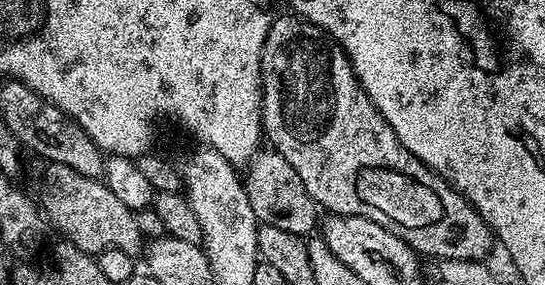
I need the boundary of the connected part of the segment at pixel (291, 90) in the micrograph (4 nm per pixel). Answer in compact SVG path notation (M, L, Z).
M276 16L272 20L269 35L263 44L263 54L261 55L263 131L266 140L271 140L270 148L274 152L285 155L285 159L289 159L293 171L297 171L297 175L301 175L301 183L305 183L305 191L309 191L309 195L313 195L313 199L318 201L328 214L373 219L373 223L381 223L381 227L392 229L395 234L401 239L405 239L405 243L413 246L415 252L424 258L435 257L434 259L445 261L483 261L487 259L491 253L491 245L493 246L493 234L491 228L485 223L485 219L468 203L466 197L462 197L452 185L443 180L439 174L434 173L429 166L417 160L403 146L401 139L397 139L393 127L389 127L389 123L385 123L385 119L379 114L377 107L369 99L369 95L359 85L359 80L355 78L355 72L351 66L351 60L348 59L343 48L313 23L303 20L302 17L286 16Z

